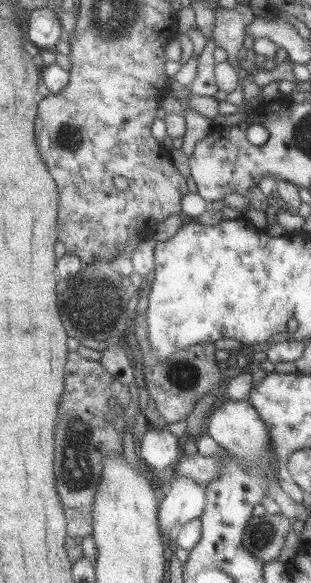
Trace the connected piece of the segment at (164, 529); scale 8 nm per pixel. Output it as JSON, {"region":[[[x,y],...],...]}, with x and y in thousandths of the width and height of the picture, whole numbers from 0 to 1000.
{"region":[[[566,818],[505,873],[508,904],[524,928],[559,899],[585,901],[640,889],[656,877],[653,834],[601,818]]]}

